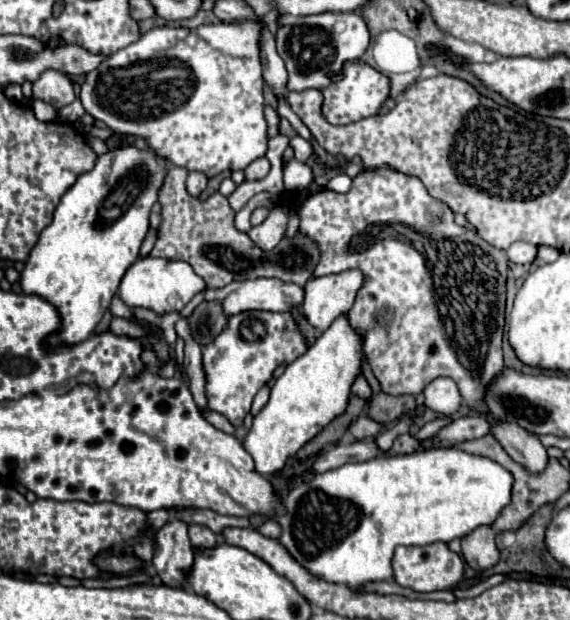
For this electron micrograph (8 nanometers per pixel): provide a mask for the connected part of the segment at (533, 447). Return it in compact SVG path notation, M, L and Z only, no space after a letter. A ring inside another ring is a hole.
M498 421L496 425L492 425L492 435L502 445L502 449L526 471L536 475L546 469L548 453L538 435L522 429L518 423L508 421Z

